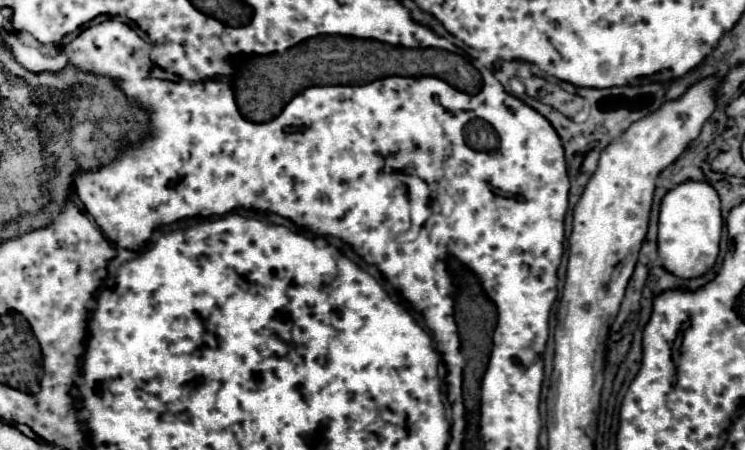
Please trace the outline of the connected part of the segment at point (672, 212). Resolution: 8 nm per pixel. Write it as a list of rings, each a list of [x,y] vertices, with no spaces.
[[[686,181],[664,195],[658,219],[658,255],[668,273],[680,279],[696,279],[706,275],[720,253],[720,235],[722,211],[718,193],[712,185]]]

